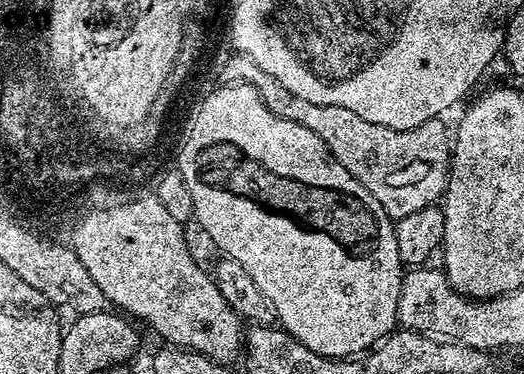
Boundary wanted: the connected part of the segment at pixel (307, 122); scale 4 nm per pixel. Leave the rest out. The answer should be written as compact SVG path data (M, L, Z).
M237 52L225 58L219 80L254 87L254 91L262 95L262 103L266 103L274 115L290 119L290 123L298 123L306 127L306 131L314 131L314 135L326 143L330 155L334 155L334 159L338 159L338 163L342 163L342 167L346 167L346 171L350 171L350 175L354 175L354 179L358 179L358 183L382 203L393 219L414 215L414 211L436 205L448 188L450 129L443 125L440 117L413 129L391 129L378 123L366 123L366 119L354 115L350 107L334 107L301 99L287 87L282 87L278 79L262 71L254 59Z

